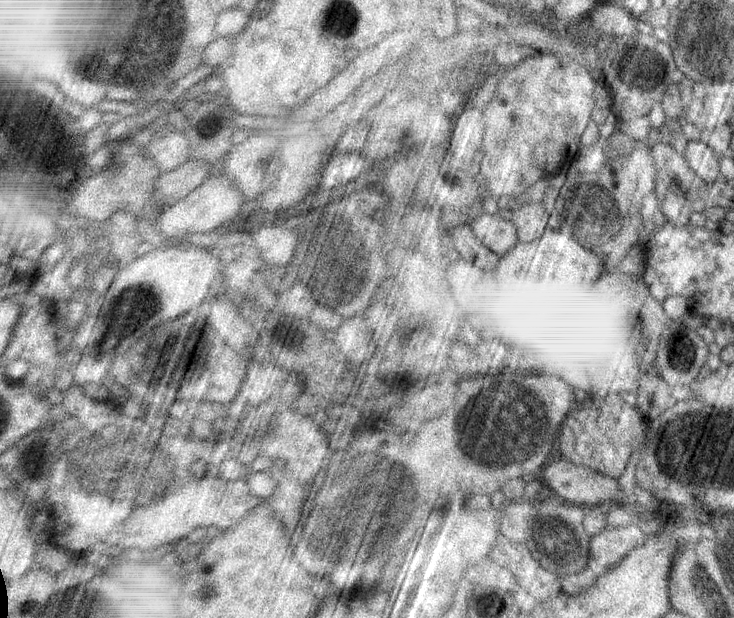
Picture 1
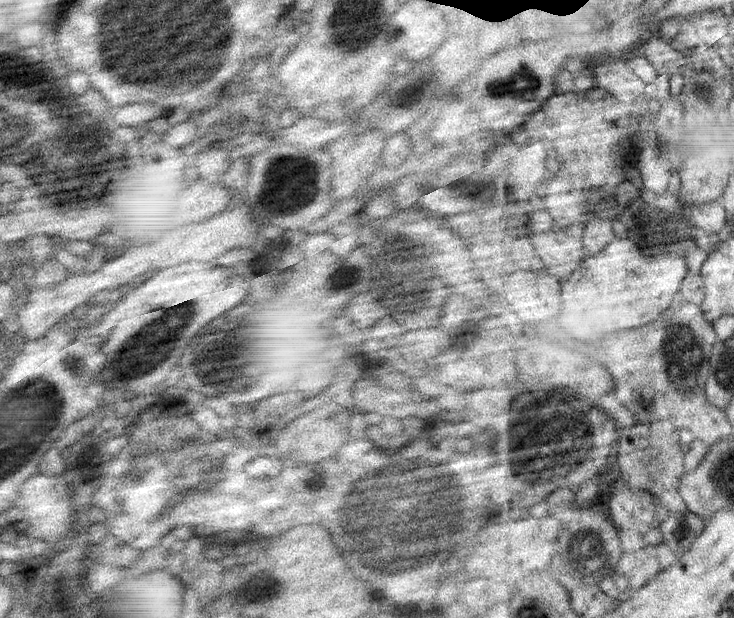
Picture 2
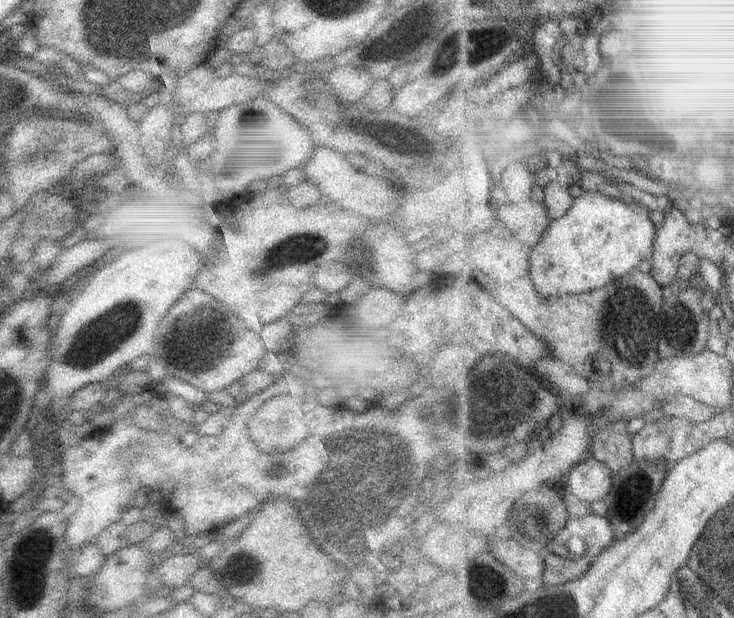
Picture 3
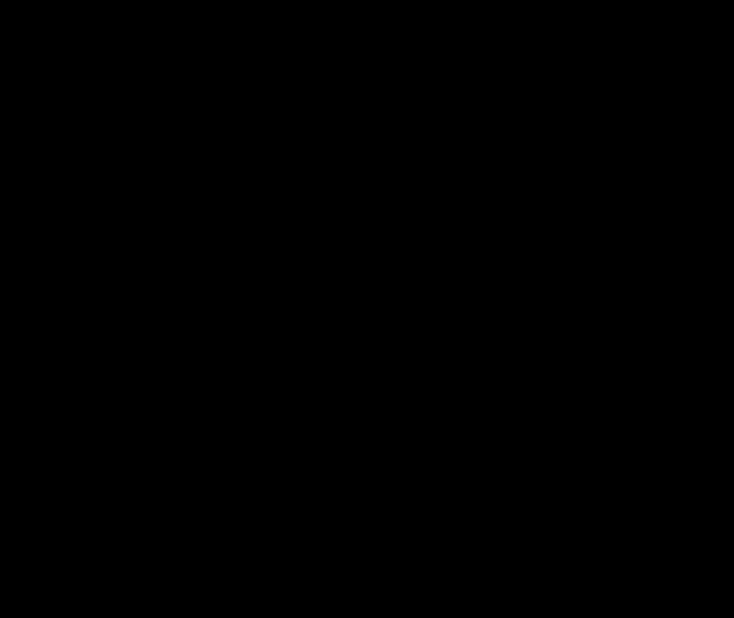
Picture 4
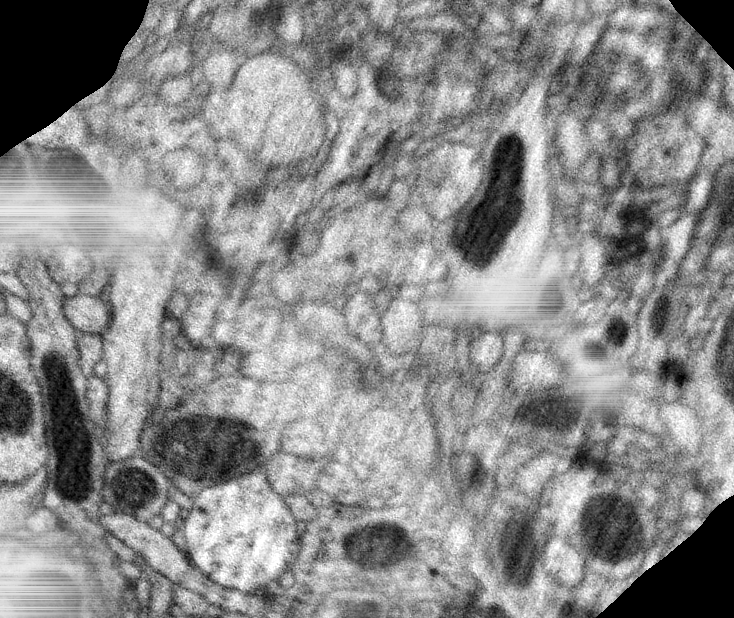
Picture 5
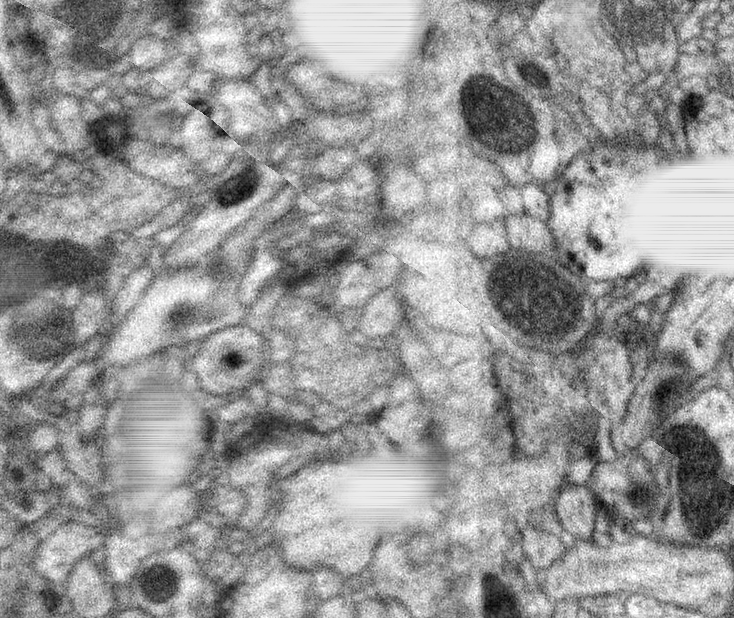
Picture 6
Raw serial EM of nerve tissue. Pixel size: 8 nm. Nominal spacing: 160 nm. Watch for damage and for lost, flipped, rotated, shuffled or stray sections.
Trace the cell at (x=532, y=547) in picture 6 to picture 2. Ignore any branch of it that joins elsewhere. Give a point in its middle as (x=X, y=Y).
(x=642, y=567)

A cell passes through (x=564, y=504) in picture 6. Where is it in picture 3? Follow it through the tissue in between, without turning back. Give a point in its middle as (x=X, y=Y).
(x=592, y=480)

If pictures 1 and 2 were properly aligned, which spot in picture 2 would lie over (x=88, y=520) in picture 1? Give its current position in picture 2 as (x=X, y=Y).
(x=137, y=510)

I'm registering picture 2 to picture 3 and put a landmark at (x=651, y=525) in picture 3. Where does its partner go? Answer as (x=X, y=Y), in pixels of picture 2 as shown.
(x=693, y=558)

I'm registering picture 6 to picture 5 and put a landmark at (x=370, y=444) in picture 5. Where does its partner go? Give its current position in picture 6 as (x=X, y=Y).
(x=446, y=200)

